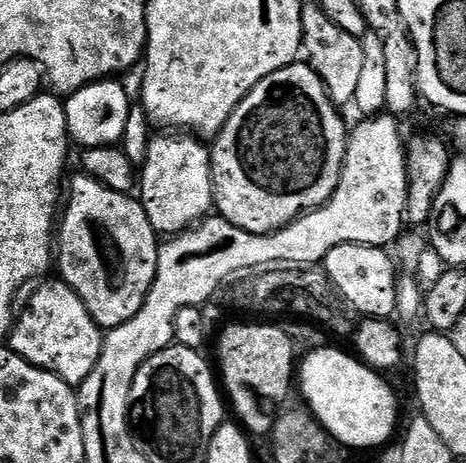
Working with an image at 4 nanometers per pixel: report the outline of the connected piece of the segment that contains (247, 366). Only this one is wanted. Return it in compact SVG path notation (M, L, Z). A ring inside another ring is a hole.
M261 324L265 325L229 325L221 333L221 342L217 345L217 357L221 360L219 377L223 382L223 389L231 402L231 407L245 407L247 401L253 401L254 407L262 407L263 402L269 403L269 395L277 393L277 389L292 390L294 388L295 361L293 365L292 339L277 326L280 324Z

